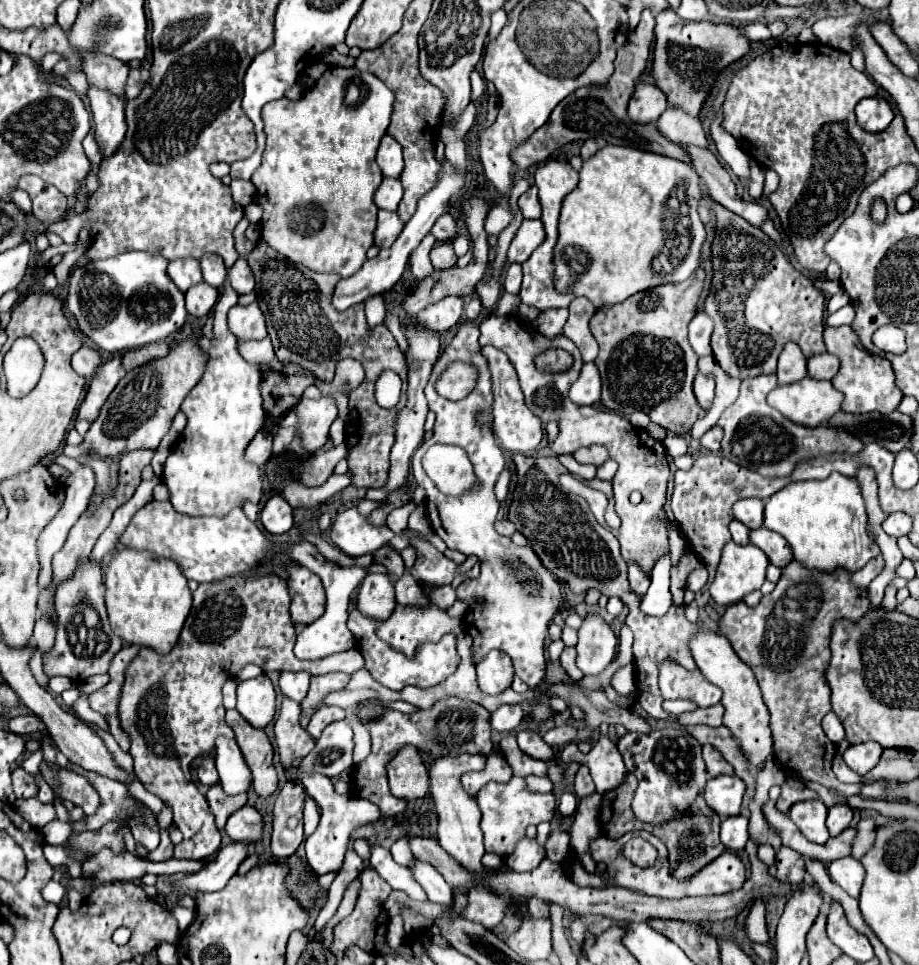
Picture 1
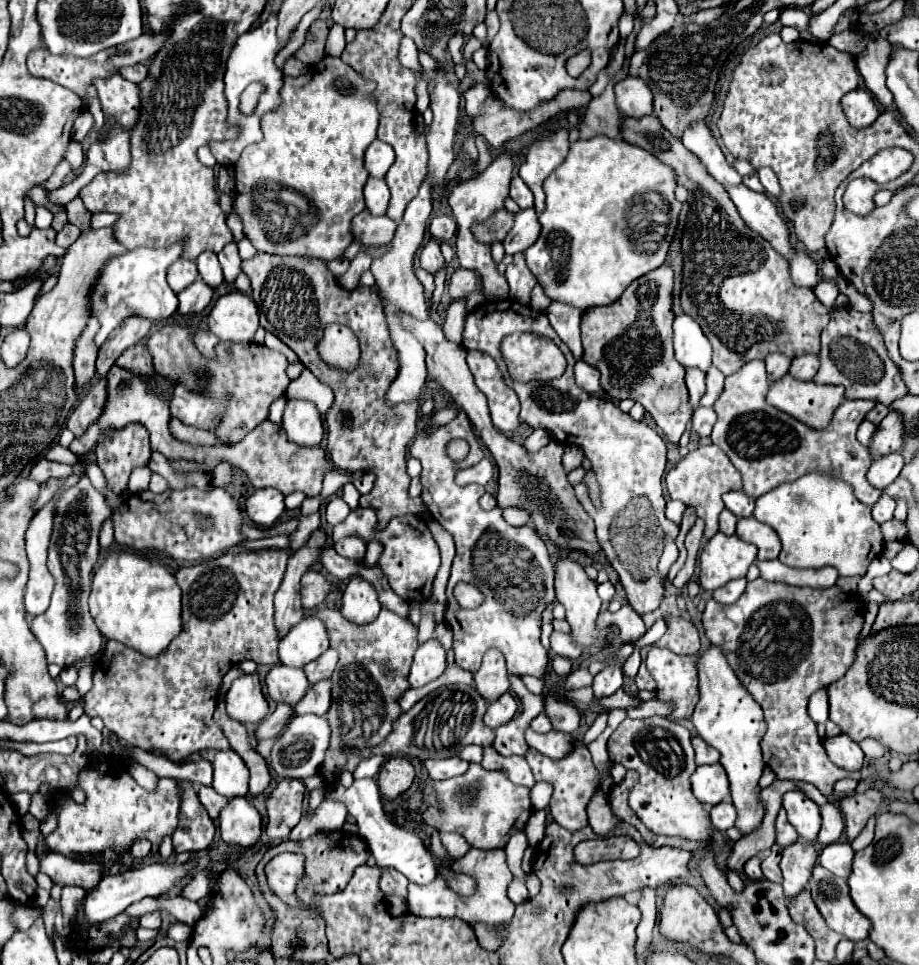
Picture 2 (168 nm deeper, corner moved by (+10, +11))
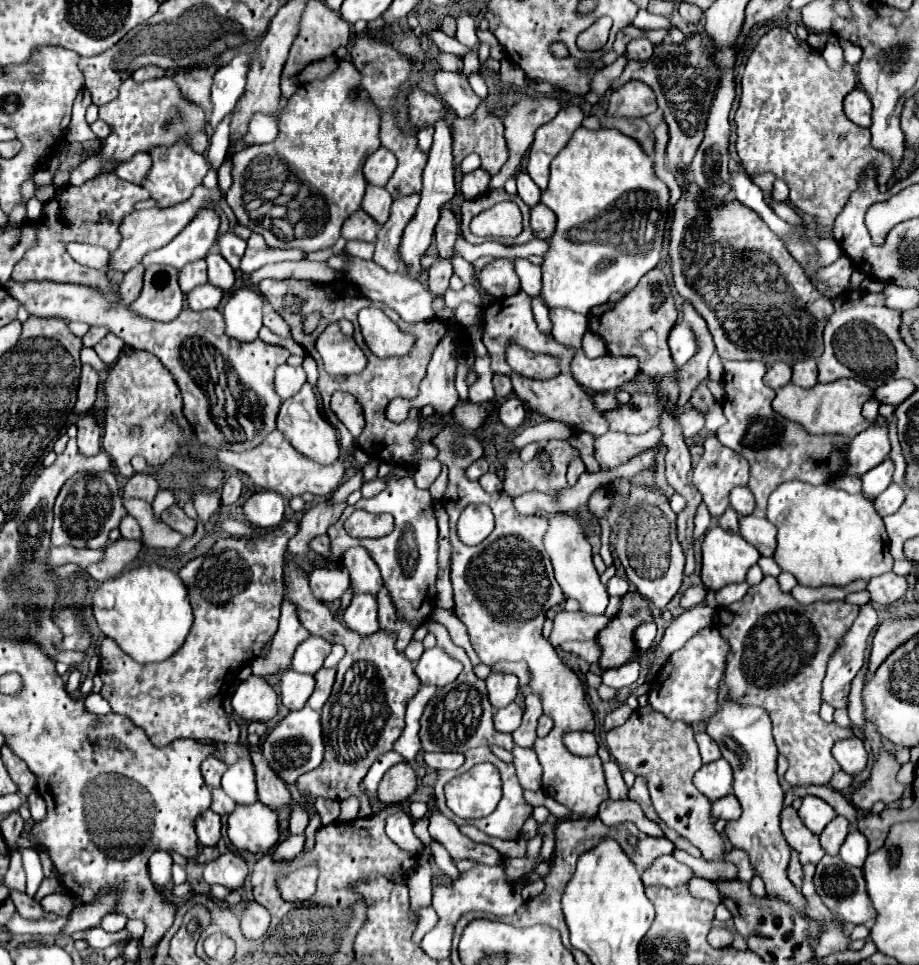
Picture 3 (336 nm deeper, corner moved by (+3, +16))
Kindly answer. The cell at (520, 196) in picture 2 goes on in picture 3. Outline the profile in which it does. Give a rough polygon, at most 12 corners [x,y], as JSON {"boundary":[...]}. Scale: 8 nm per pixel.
{"boundary":[[524,170],[516,176],[518,196],[530,208],[540,202],[542,190]]}

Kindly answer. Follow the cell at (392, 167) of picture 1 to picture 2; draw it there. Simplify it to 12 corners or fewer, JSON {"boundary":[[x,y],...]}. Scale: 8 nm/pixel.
{"boundary":[[375,139],[365,153],[371,177],[385,177],[395,161],[391,145]]}

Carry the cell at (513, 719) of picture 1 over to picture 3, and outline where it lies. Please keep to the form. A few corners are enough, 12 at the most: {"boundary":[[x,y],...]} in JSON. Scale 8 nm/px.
{"boundary":[[516,702],[496,710],[494,728],[514,732],[522,720]]}

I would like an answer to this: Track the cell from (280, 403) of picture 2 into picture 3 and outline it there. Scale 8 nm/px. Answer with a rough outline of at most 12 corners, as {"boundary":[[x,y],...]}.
{"boundary":[[284,364],[276,370],[276,392],[294,396],[306,382],[302,366]]}

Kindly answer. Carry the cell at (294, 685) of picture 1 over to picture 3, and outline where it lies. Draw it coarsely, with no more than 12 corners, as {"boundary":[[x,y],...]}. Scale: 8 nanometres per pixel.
{"boundary":[[288,670],[280,674],[282,704],[288,710],[306,706],[314,676]]}

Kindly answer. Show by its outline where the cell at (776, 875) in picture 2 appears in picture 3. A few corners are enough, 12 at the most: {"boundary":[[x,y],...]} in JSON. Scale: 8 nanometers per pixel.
{"boundary":[[792,852],[788,878],[796,888],[802,886],[802,864]]}

